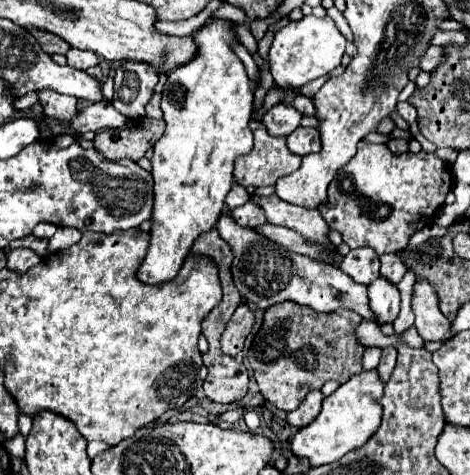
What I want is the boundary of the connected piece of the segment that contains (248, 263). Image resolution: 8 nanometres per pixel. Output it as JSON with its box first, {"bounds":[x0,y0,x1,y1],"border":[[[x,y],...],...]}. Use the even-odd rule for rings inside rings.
{"bounds":[217,207,375,321],"border":[[[229,207],[223,209],[217,229],[235,253],[235,261],[231,265],[235,287],[247,301],[253,301],[259,309],[267,309],[275,303],[291,299],[295,303],[309,305],[319,313],[351,309],[351,311],[359,313],[363,319],[375,321],[375,313],[369,307],[367,287],[363,287],[363,283],[353,283],[353,279],[347,273],[343,273],[337,265],[315,263],[313,259],[307,259],[305,255],[289,253],[287,249],[283,249],[277,243],[271,243],[269,239],[259,235],[255,229],[239,227],[231,219]]]}

